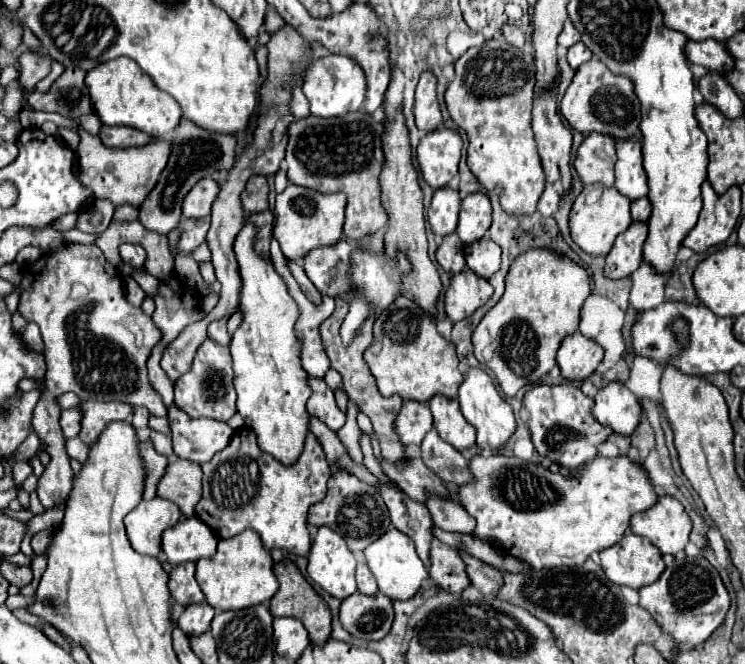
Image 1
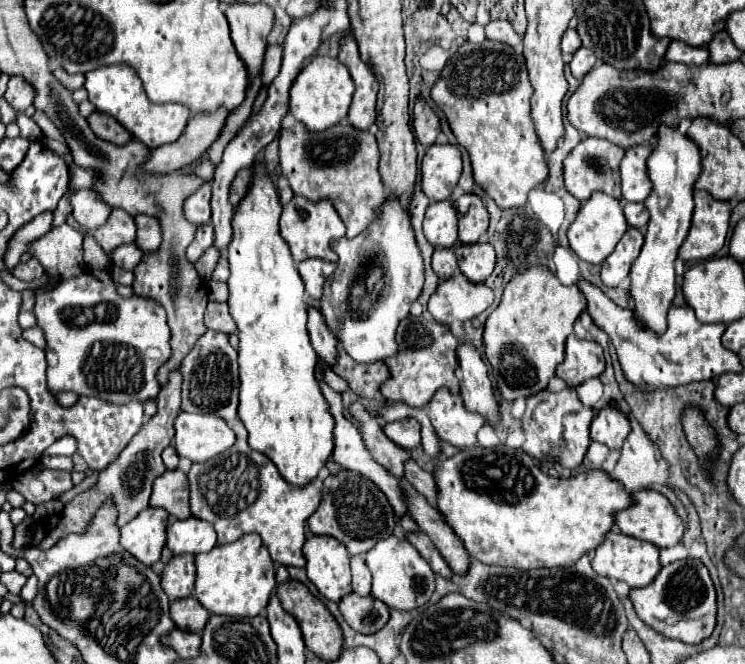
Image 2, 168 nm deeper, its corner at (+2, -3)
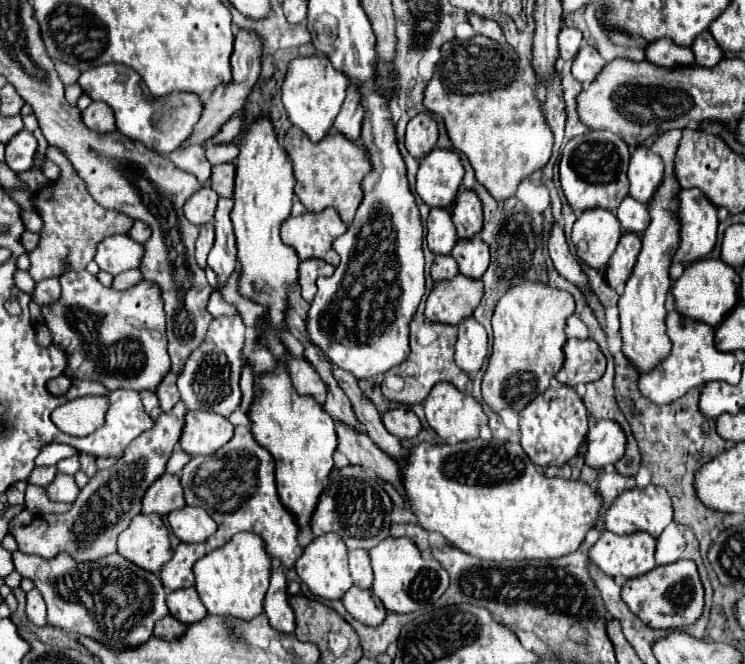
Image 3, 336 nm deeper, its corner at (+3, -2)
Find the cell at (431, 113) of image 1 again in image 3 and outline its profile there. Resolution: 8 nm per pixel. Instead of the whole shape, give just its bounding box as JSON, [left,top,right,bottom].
[406,114,438,158]

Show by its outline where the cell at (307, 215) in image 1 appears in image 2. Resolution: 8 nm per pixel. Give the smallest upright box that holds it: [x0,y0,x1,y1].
[279,195,345,263]

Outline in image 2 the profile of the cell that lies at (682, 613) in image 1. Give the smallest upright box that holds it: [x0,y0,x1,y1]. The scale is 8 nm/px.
[629,559,717,645]

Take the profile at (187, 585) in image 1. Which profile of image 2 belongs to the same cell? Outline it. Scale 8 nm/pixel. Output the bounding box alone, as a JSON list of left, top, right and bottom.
[161,555,195,601]

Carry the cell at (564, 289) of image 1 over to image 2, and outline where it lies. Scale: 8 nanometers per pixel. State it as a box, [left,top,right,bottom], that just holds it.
[483,265,585,401]

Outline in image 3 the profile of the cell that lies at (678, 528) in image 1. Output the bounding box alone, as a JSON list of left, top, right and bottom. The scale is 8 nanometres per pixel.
[604,484,674,538]

